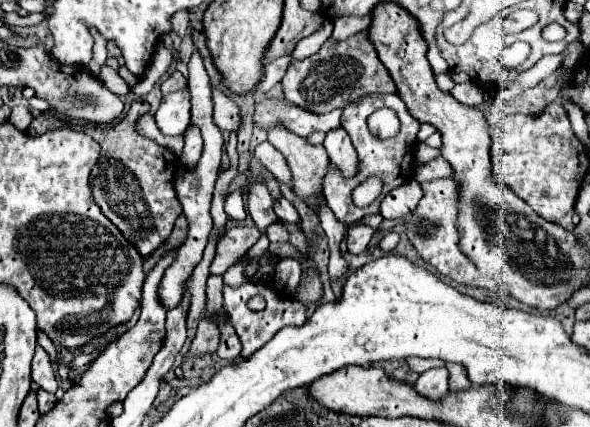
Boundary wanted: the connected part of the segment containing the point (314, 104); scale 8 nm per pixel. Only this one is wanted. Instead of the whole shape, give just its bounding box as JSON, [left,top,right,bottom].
[282,31,396,113]

